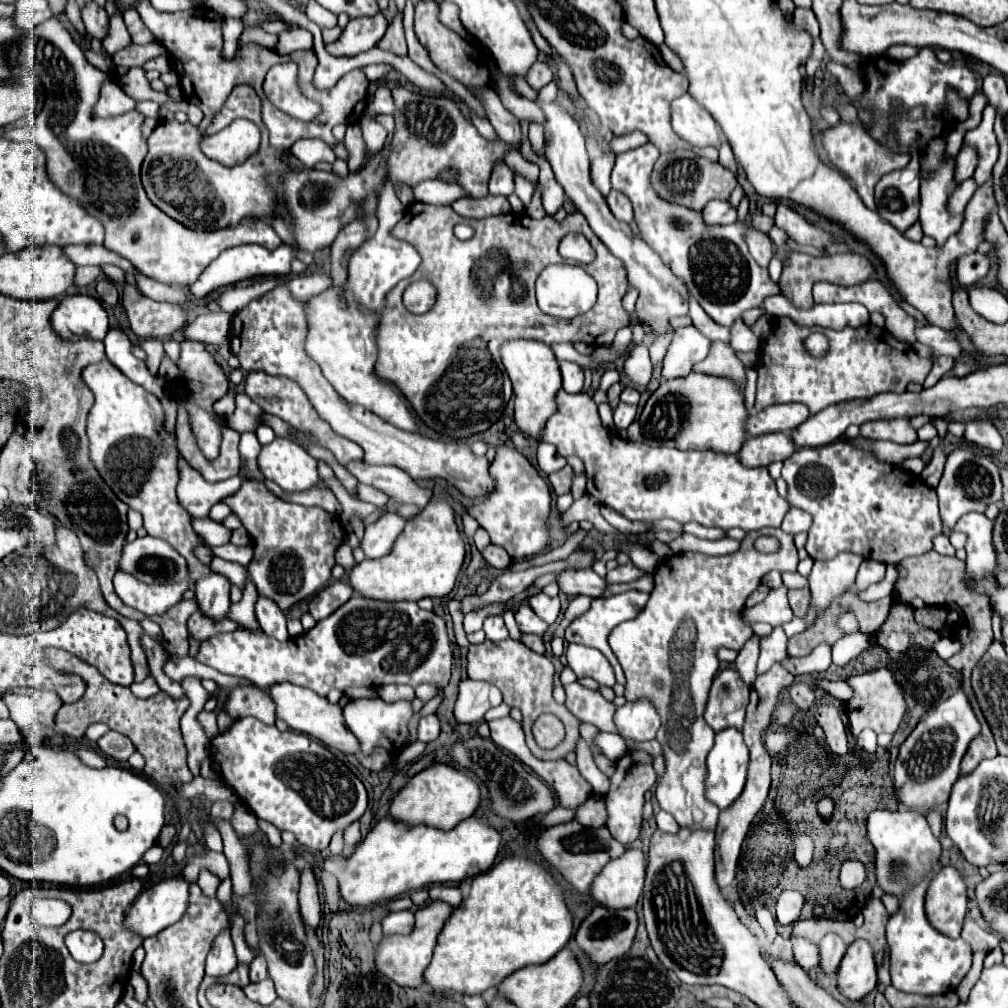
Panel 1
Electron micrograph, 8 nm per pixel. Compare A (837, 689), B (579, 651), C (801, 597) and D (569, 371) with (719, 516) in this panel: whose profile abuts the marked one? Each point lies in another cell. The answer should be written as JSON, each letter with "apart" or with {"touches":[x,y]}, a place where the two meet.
{"A":"apart","B":"apart","C":"apart","D":{"touches":[570,392]}}

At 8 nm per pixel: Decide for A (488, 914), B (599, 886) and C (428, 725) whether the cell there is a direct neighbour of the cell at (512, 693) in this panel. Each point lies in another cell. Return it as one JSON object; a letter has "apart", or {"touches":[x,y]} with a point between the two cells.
{"A":"apart","B":"apart","C":"apart"}

